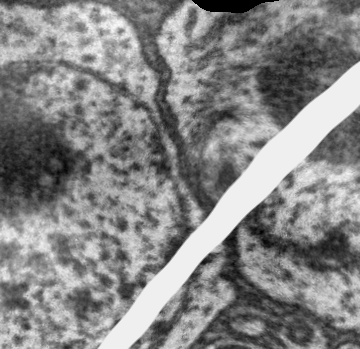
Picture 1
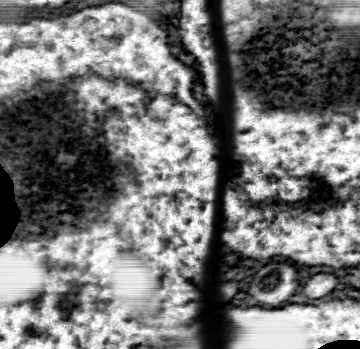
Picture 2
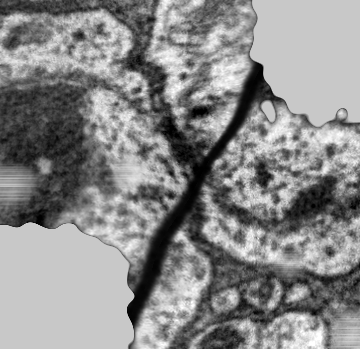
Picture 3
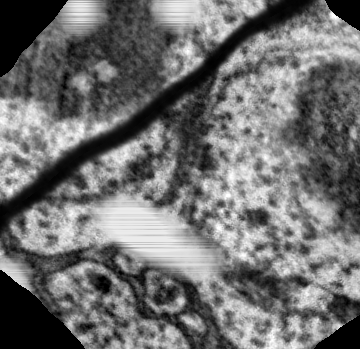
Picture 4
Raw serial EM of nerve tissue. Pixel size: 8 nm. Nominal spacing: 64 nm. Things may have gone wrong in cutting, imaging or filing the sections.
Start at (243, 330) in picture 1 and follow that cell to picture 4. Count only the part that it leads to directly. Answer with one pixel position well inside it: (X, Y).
(128, 262)

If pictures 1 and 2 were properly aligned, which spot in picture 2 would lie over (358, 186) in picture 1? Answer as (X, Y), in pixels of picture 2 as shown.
(327, 130)

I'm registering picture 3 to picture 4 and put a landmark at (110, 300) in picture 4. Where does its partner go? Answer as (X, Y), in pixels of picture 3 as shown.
(236, 346)

